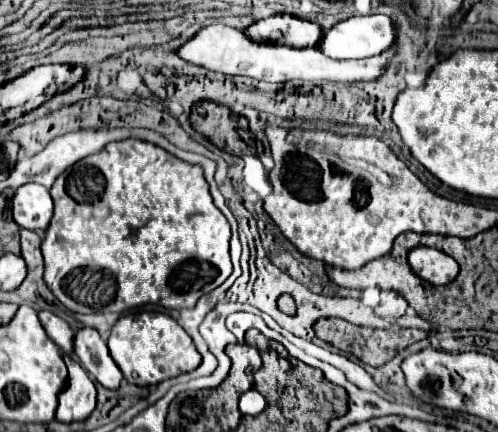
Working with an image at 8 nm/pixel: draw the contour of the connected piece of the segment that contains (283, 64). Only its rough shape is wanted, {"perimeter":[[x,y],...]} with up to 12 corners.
{"perimeter":[[203,27],[179,57],[259,81],[375,81],[395,51],[339,61],[317,47]]}

